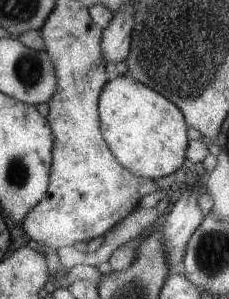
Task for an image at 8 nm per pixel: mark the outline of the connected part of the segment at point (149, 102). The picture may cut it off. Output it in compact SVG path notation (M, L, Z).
M120 74L104 84L98 113L104 141L114 152L116 160L132 174L158 181L183 166L190 144L189 127L182 110L162 94L134 80L129 74Z

